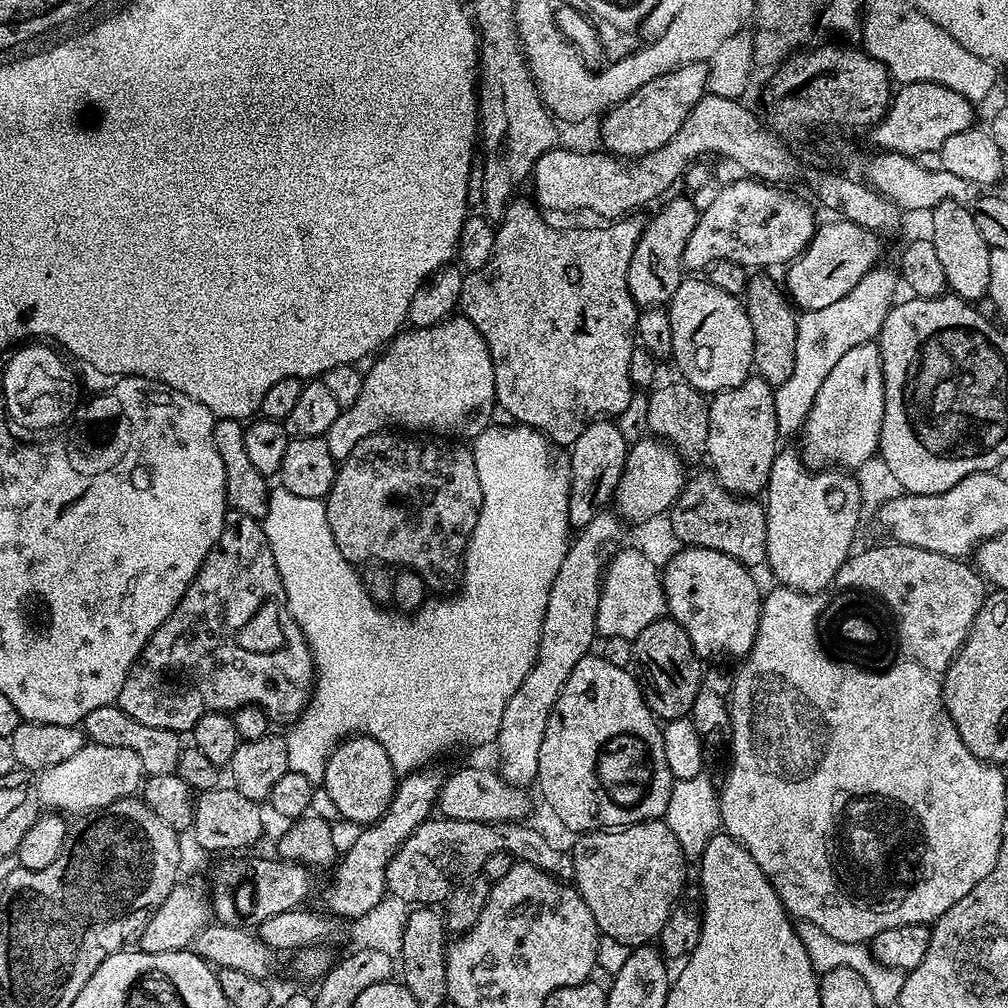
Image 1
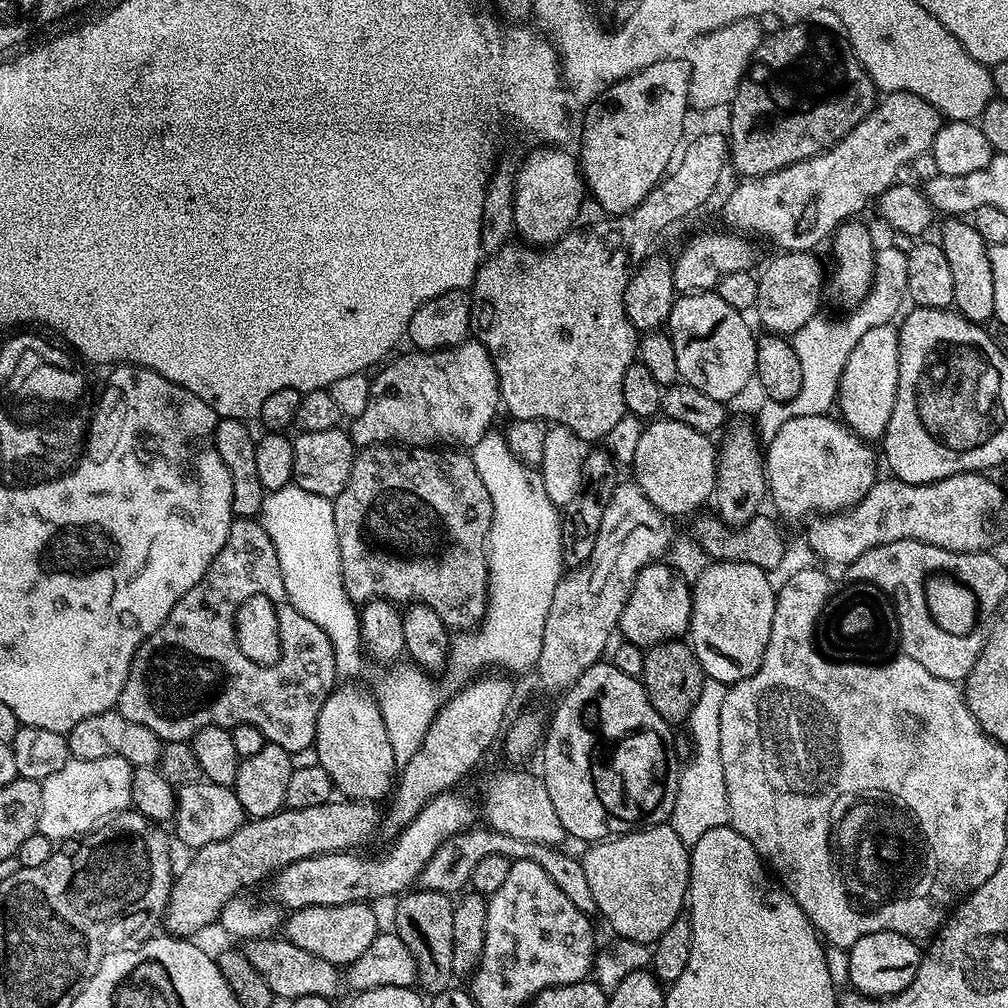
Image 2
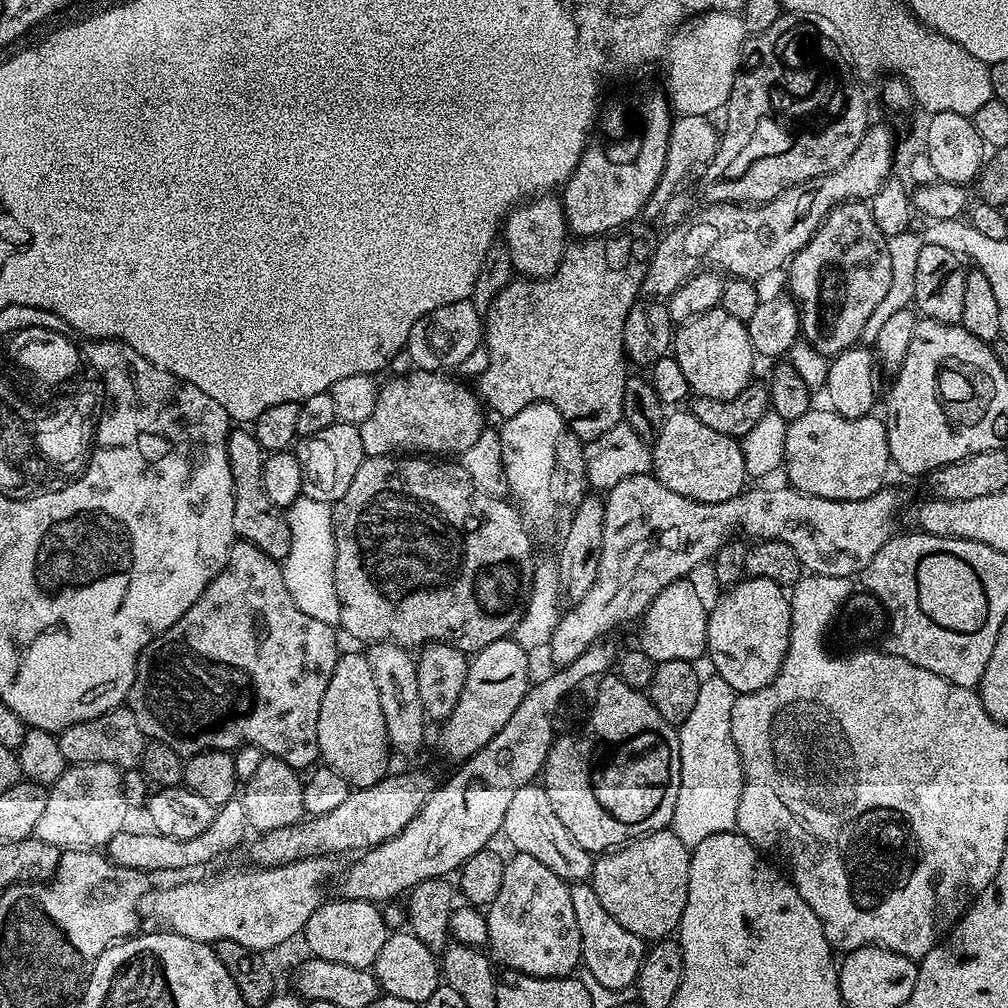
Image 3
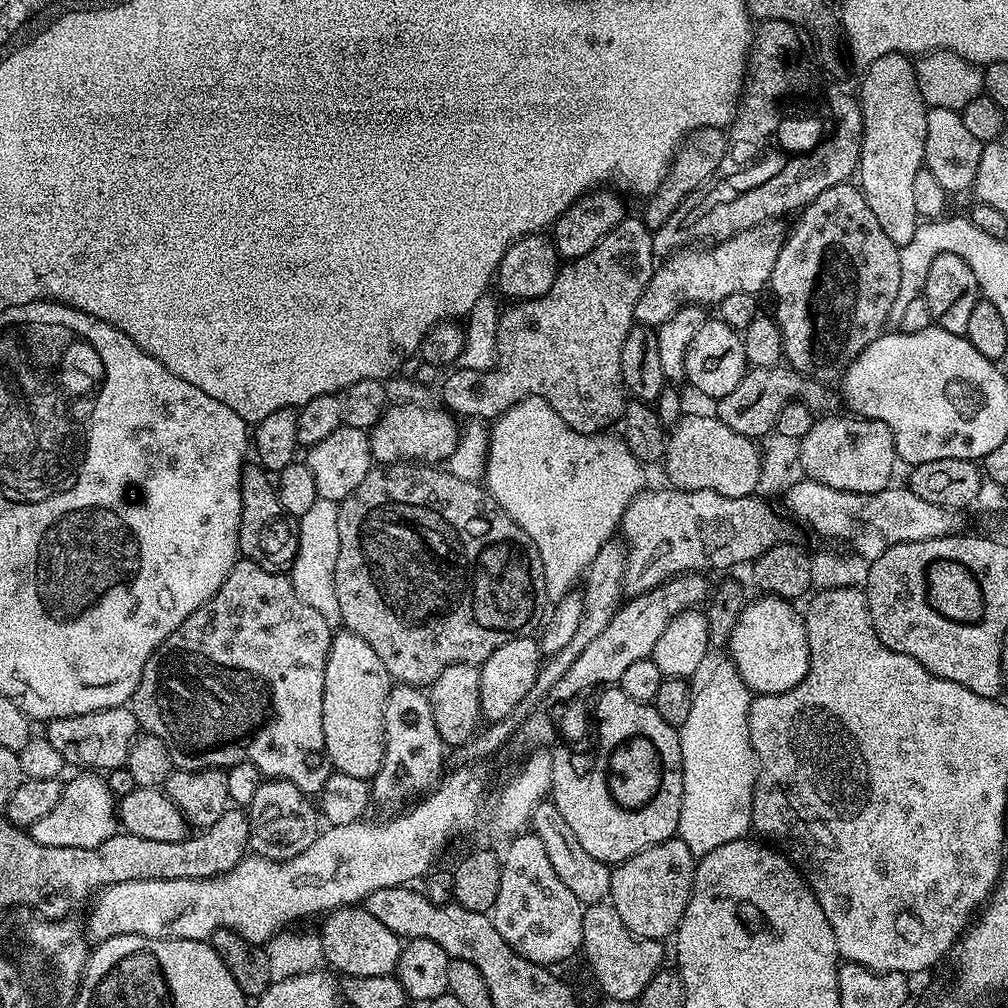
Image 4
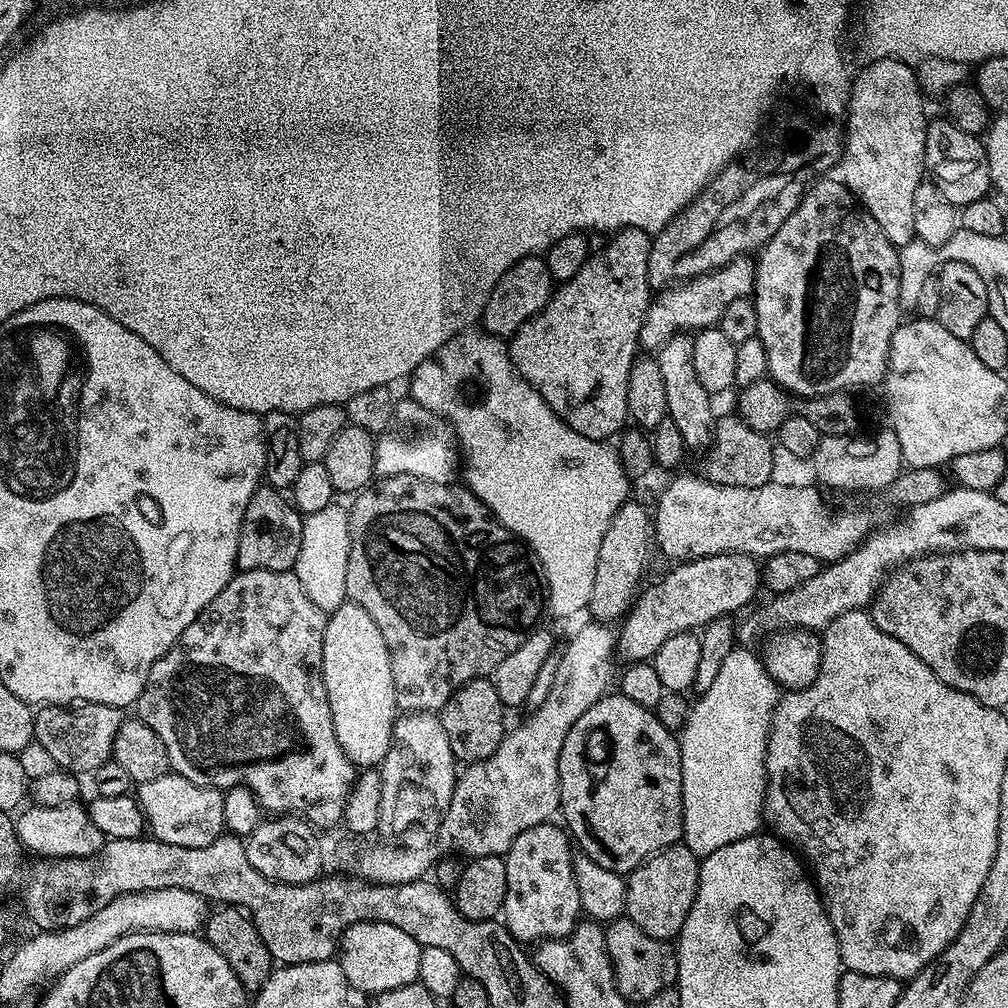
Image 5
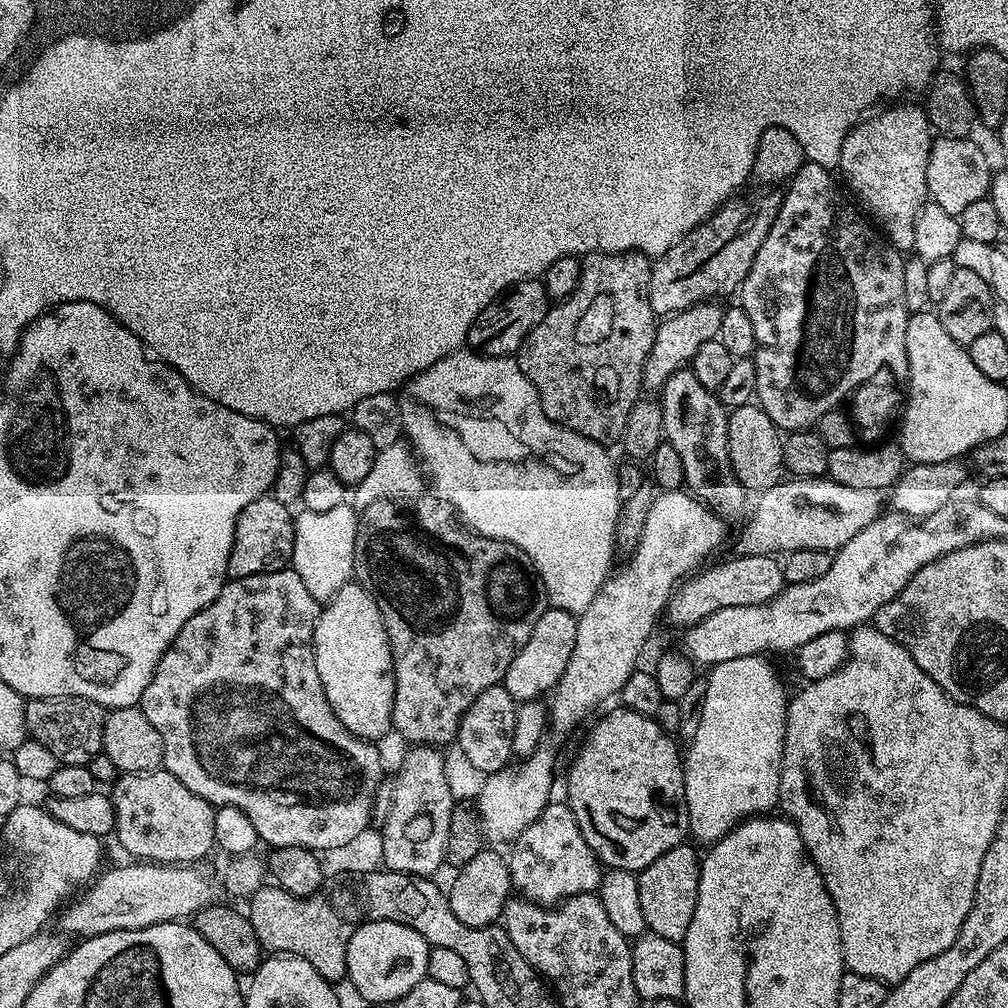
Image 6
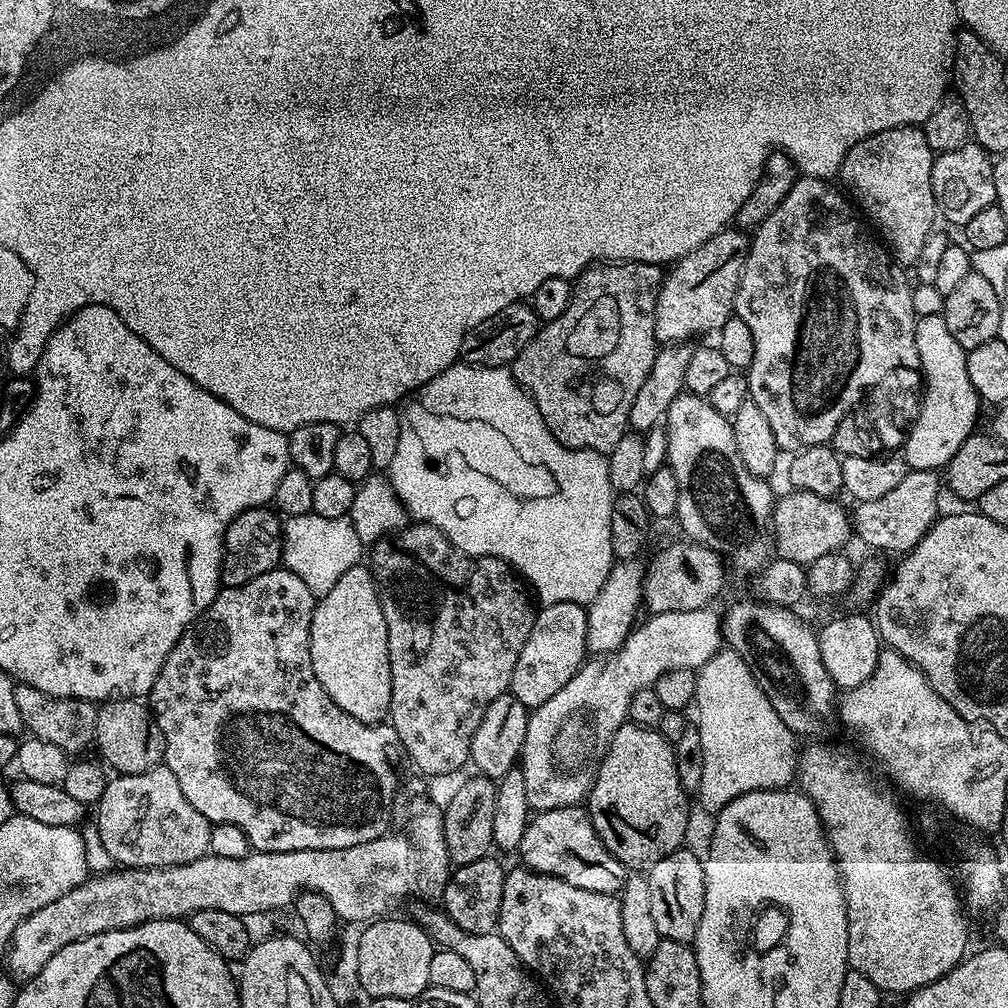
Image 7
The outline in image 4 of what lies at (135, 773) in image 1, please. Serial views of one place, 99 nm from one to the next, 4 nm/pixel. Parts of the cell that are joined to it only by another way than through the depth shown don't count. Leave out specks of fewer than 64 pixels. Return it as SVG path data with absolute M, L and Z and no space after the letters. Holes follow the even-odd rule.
M76 774L72 781L67 781L62 798L58 798L58 806L30 829L30 835L42 842L42 846L75 848L93 848L117 832L118 800L108 788L107 779L100 774Z

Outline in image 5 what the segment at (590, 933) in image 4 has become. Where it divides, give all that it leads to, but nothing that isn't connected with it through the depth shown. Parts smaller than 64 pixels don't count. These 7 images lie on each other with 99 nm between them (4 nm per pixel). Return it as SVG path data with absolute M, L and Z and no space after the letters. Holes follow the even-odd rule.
M621 918L607 925L604 933L606 950L612 959L612 969L618 990L630 1002L643 1002L654 998L664 988L676 983L678 961L675 947L669 941L650 938L633 920Z

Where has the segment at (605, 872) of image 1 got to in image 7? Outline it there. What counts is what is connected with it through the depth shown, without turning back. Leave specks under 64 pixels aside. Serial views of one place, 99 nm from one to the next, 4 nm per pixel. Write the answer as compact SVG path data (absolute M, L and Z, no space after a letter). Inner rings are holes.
M681 846L647 869L646 879L650 886L650 910L654 914L654 926L658 926L661 937L679 944L688 944L695 940L706 902L703 859L699 855L696 857L688 846Z

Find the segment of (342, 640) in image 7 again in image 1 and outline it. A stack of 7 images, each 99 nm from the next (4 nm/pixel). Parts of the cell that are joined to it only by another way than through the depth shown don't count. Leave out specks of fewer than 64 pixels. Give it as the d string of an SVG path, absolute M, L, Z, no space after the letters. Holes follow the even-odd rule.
M359 734L340 741L330 754L324 771L322 787L332 804L355 826L372 824L390 806L396 792L398 773L390 762L390 754L374 738Z

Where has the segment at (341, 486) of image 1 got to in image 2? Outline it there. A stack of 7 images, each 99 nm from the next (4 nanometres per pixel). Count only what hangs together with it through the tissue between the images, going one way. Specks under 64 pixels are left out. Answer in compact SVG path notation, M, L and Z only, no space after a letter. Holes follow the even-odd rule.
M392 442L361 448L357 451L356 461L350 470L350 478L342 494L338 494L332 500L332 509L334 510L334 530L338 534L342 582L346 594L353 602L389 600L397 606L419 602L430 606L430 610L434 610L438 618L442 618L442 622L450 630L471 630L484 619L484 611L488 609L488 535L492 525L492 515L496 508L490 502L490 490L482 486L482 478L467 451L397 446Z

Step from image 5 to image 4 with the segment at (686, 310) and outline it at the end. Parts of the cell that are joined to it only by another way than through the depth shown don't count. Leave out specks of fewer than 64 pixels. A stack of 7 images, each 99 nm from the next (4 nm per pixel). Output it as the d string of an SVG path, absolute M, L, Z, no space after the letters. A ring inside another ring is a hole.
M771 222L742 230L728 240L713 243L713 248L705 252L695 246L673 252L653 271L646 290L642 290L638 306L634 306L635 323L657 329L666 318L688 304L719 306L726 294L760 294L763 288L765 291L772 278L774 262L778 262L778 254L784 245L786 228L782 224Z

